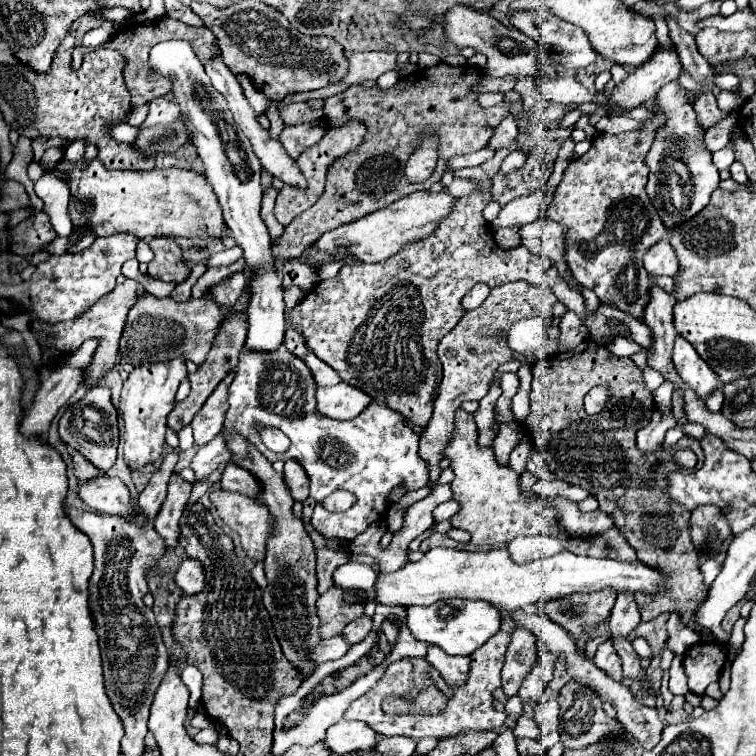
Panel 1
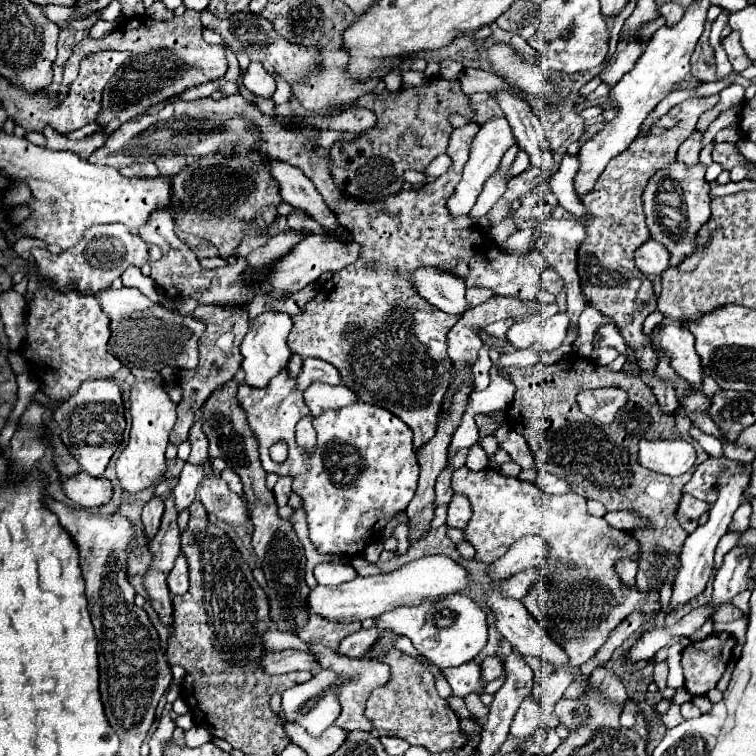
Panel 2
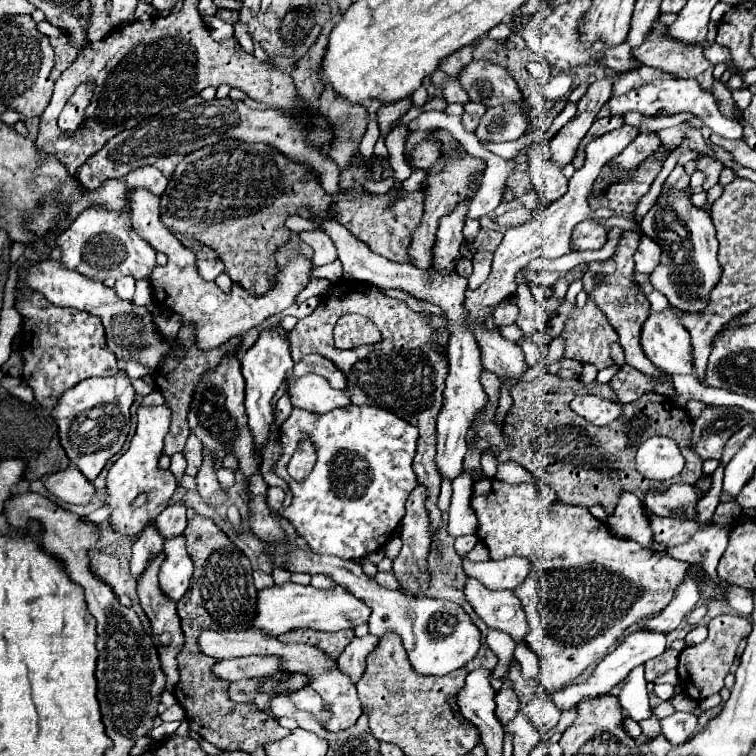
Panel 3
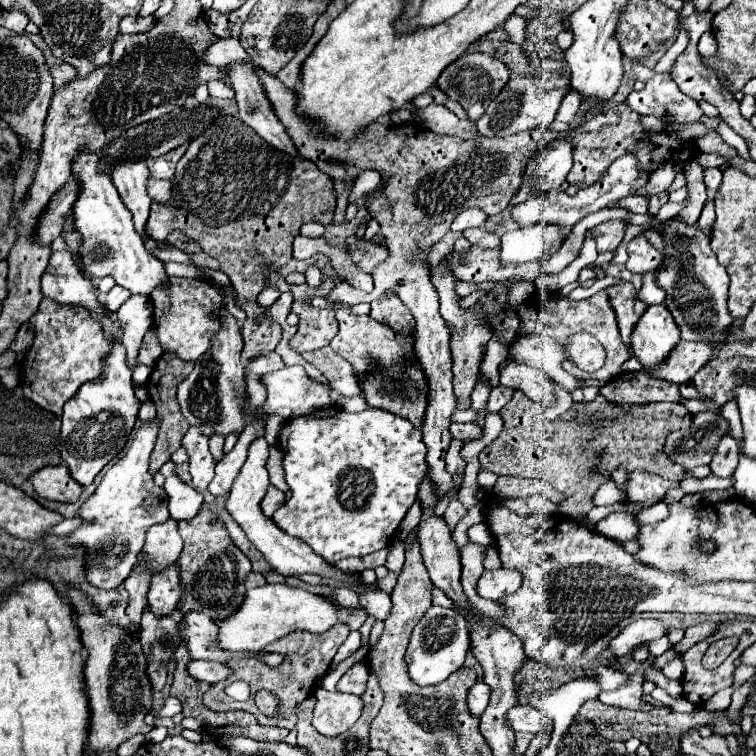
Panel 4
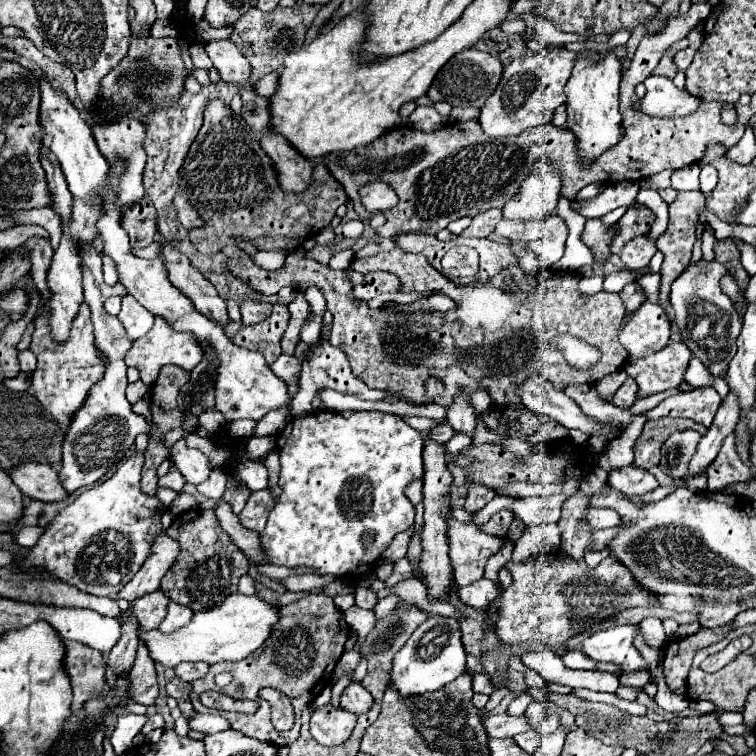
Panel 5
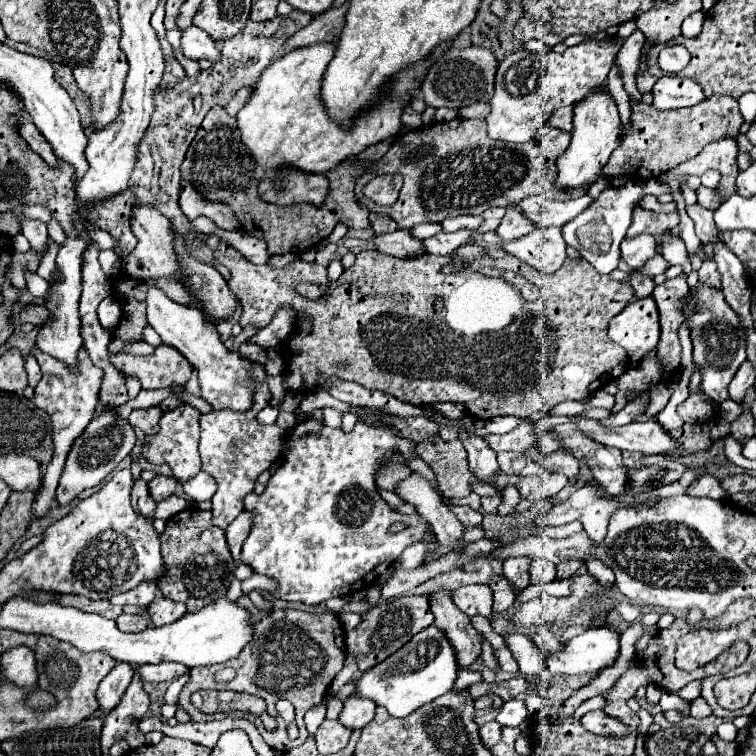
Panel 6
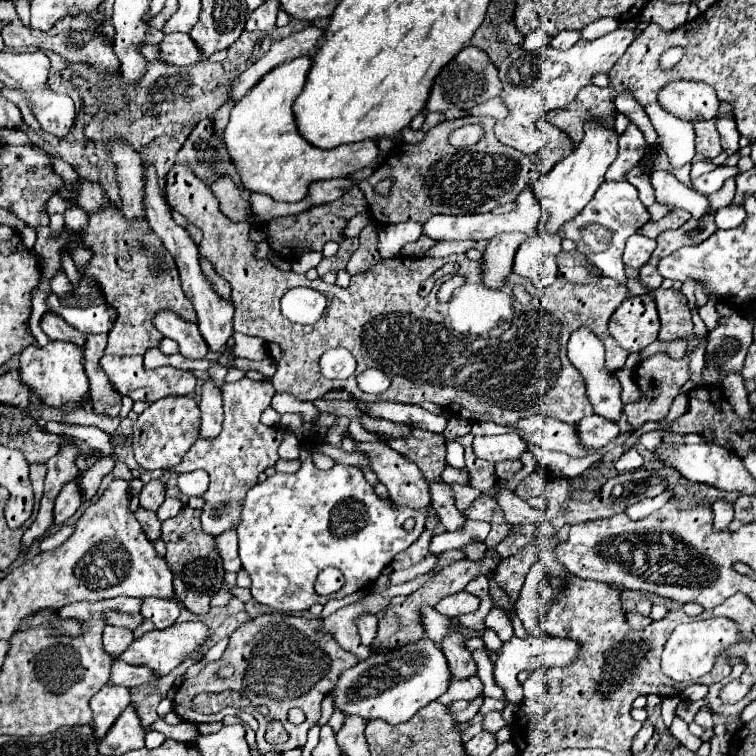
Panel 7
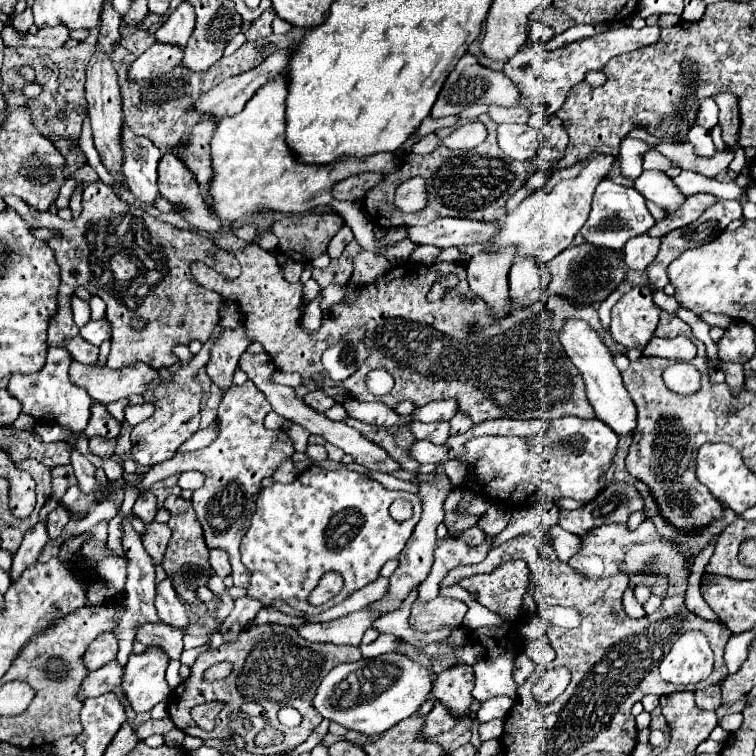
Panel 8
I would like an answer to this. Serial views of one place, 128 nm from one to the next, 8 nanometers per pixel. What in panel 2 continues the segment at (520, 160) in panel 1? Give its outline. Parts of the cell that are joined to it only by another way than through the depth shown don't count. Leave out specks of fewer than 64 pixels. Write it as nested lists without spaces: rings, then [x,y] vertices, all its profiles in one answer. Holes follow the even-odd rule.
[[[513,145],[503,155],[500,165],[496,172],[490,176],[490,180],[486,182],[484,186],[484,192],[478,196],[478,202],[476,206],[470,210],[470,216],[472,220],[476,220],[476,224],[480,224],[480,218],[484,214],[488,214],[488,210],[492,208],[492,204],[500,198],[500,194],[506,190],[506,174],[508,174],[508,168],[514,162],[519,147]]]

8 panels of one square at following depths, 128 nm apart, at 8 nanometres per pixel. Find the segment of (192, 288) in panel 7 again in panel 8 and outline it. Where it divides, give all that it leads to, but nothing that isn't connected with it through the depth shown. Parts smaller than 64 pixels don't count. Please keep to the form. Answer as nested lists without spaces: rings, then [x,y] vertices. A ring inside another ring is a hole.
[[[126,124],[122,128],[120,144],[124,148],[124,176],[132,194],[142,202],[152,202],[158,196],[156,168],[160,150],[144,136],[136,136]],[[243,326],[235,329],[223,328],[220,340],[214,344],[212,354],[210,354],[210,362],[206,364],[206,374],[208,378],[220,388],[220,390],[228,390],[232,386],[232,378],[236,372],[236,364],[240,354],[252,344],[252,340],[248,340]]]

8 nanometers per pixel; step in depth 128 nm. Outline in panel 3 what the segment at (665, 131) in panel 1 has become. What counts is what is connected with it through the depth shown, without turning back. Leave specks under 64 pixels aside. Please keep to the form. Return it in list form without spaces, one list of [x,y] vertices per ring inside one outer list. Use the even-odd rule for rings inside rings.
[[[668,192],[668,196],[660,196],[656,206],[652,206],[642,218],[642,230],[664,250],[660,266],[650,274],[652,286],[668,298],[672,308],[680,312],[704,312],[708,306],[708,294],[720,282],[722,274],[716,258],[718,240],[710,214],[692,206],[690,194]]]

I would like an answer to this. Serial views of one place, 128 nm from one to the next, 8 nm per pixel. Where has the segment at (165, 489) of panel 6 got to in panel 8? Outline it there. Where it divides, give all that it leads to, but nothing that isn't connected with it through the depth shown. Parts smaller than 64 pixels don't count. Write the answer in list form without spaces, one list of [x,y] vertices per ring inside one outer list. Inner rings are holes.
[[[150,490],[142,492],[132,510],[134,510],[134,516],[138,516],[142,522],[152,522],[156,514],[156,496]]]

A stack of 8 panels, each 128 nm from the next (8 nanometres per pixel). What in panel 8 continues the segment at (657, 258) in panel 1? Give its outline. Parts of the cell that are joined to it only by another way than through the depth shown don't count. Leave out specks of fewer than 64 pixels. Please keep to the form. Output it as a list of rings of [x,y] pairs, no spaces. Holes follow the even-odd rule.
[[[648,234],[636,236],[624,246],[624,262],[632,270],[646,270],[648,264],[652,264],[652,260],[656,258],[658,250],[660,238],[652,238]]]

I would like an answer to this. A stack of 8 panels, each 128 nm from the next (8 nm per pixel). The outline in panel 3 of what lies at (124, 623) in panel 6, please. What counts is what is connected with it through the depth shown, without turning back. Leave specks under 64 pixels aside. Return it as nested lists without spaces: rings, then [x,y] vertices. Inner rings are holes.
[[[184,536],[164,542],[164,562],[160,564],[160,590],[174,602],[178,602],[190,584],[192,560],[184,548]]]

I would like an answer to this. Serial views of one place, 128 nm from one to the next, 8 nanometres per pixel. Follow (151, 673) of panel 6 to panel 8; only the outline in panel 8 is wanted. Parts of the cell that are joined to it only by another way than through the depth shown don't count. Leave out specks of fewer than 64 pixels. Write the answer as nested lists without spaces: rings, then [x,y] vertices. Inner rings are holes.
[[[110,662],[96,672],[88,672],[76,698],[86,700],[86,698],[94,698],[94,696],[112,692],[116,686],[122,684],[122,674],[124,674],[124,668],[120,668],[118,662]]]

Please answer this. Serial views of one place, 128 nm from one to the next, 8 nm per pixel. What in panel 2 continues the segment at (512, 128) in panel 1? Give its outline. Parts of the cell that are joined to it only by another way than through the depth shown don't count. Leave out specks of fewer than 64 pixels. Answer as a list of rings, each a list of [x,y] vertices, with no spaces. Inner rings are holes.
[[[492,116],[488,122],[484,122],[480,126],[480,130],[478,130],[478,134],[474,136],[474,142],[472,142],[470,160],[464,166],[464,176],[456,184],[454,194],[448,198],[448,212],[454,216],[454,220],[464,216],[464,214],[468,214],[472,210],[472,206],[476,204],[476,198],[480,196],[480,192],[484,188],[484,182],[496,172],[496,168],[498,168],[498,164],[502,160],[502,154],[512,144],[516,144],[516,138],[512,136],[512,128],[510,128],[508,120],[504,120],[504,116]]]

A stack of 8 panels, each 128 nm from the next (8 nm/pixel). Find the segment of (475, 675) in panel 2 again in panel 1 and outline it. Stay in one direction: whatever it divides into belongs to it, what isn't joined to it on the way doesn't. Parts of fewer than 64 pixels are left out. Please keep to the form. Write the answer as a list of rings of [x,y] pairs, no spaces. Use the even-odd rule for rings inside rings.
[[[428,648],[426,660],[440,672],[440,676],[454,688],[458,684],[464,684],[468,678],[468,668],[470,668],[470,658],[466,656],[448,656],[440,648]]]

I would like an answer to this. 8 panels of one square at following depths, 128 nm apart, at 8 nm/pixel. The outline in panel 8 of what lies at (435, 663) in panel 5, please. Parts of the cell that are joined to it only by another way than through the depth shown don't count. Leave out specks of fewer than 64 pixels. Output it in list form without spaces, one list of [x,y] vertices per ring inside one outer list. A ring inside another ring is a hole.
[[[384,654],[372,660],[340,664],[330,670],[316,688],[312,706],[322,718],[370,738],[416,714],[416,710],[428,700],[430,692],[432,680],[424,666],[400,654]]]

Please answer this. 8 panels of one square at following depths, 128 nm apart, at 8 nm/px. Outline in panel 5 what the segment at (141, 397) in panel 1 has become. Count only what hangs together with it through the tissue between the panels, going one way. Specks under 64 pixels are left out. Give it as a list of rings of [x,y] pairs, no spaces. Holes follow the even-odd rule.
[[[134,454],[130,456],[120,468],[110,476],[106,482],[102,482],[98,488],[90,488],[82,492],[70,506],[66,506],[44,530],[40,540],[34,544],[34,548],[26,554],[26,558],[20,562],[20,566],[28,568],[40,568],[52,574],[54,578],[76,586],[82,592],[94,594],[94,596],[108,596],[114,598],[128,580],[142,568],[144,560],[152,554],[152,538],[156,538],[162,532],[160,516],[164,512],[158,498],[150,498],[140,492],[140,470],[144,464],[144,456]]]

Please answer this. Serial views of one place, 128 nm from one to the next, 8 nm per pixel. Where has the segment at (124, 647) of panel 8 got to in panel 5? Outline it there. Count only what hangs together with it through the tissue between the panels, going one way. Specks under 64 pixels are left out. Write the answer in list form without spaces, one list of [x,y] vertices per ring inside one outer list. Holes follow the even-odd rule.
[[[168,602],[168,612],[166,612],[166,618],[162,620],[160,624],[160,632],[174,632],[182,626],[186,626],[192,618],[192,610],[186,608],[186,606],[180,606],[176,602]]]

